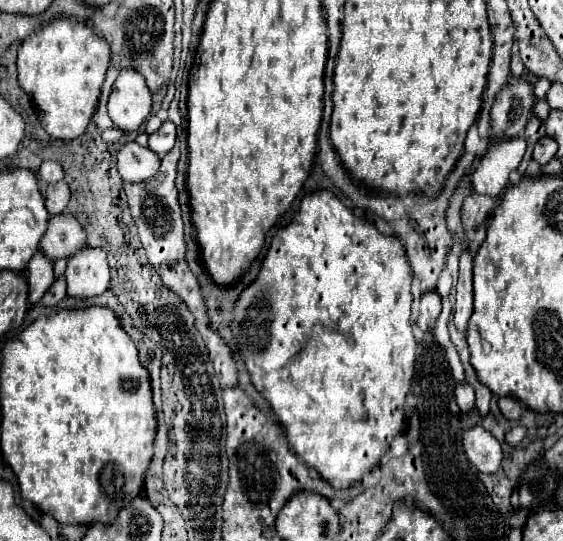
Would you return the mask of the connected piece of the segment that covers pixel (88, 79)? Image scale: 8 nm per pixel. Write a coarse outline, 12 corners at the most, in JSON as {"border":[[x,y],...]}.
{"border":[[56,17],[18,49],[18,85],[58,141],[96,113],[108,43]]}

